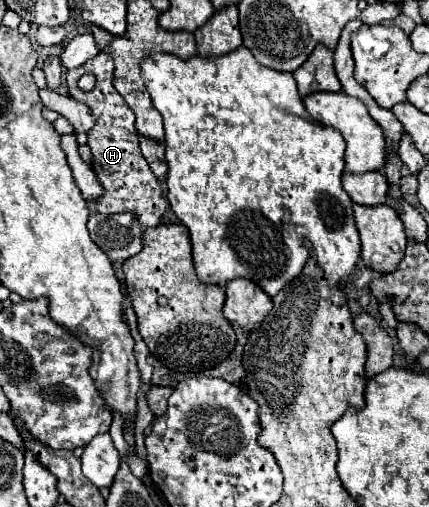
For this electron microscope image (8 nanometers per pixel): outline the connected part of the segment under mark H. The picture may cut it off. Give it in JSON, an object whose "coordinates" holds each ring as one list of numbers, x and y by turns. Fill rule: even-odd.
{"coordinates":[[100,52,98,56,90,58,78,68,68,70,68,90,70,96,82,104,86,104,92,110,92,116,96,120,96,126,88,132,88,146,92,150,92,170,104,188,102,196,94,202,96,210,100,214,116,214,116,212,132,212,140,226,150,228,160,224,162,214,168,208,166,198,162,196,160,184,156,176,152,174,148,162,140,154,140,142,134,128,134,112,128,108,124,98,116,92,112,86,114,80,114,62,112,56,106,52],[84,74,96,76,96,86,90,92,84,92,78,88,78,78]]}

